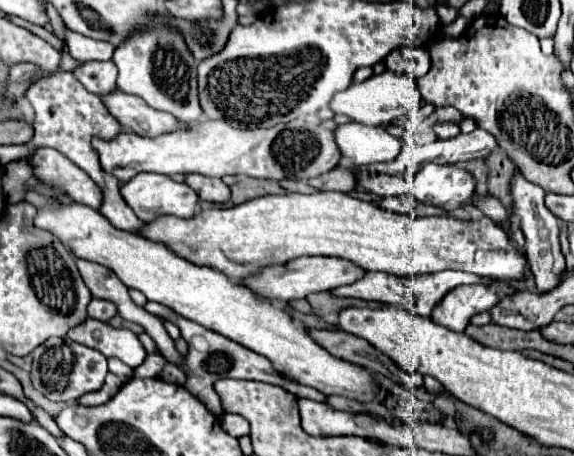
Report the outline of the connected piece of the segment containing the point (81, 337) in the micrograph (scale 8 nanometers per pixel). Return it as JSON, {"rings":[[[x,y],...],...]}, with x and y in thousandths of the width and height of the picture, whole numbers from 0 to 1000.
{"rings":[[[150,700],[146,713],[118,726],[118,743],[160,761],[185,783],[206,783],[226,809],[237,809],[251,796],[254,770],[244,743],[223,721],[199,721],[178,704]]]}

